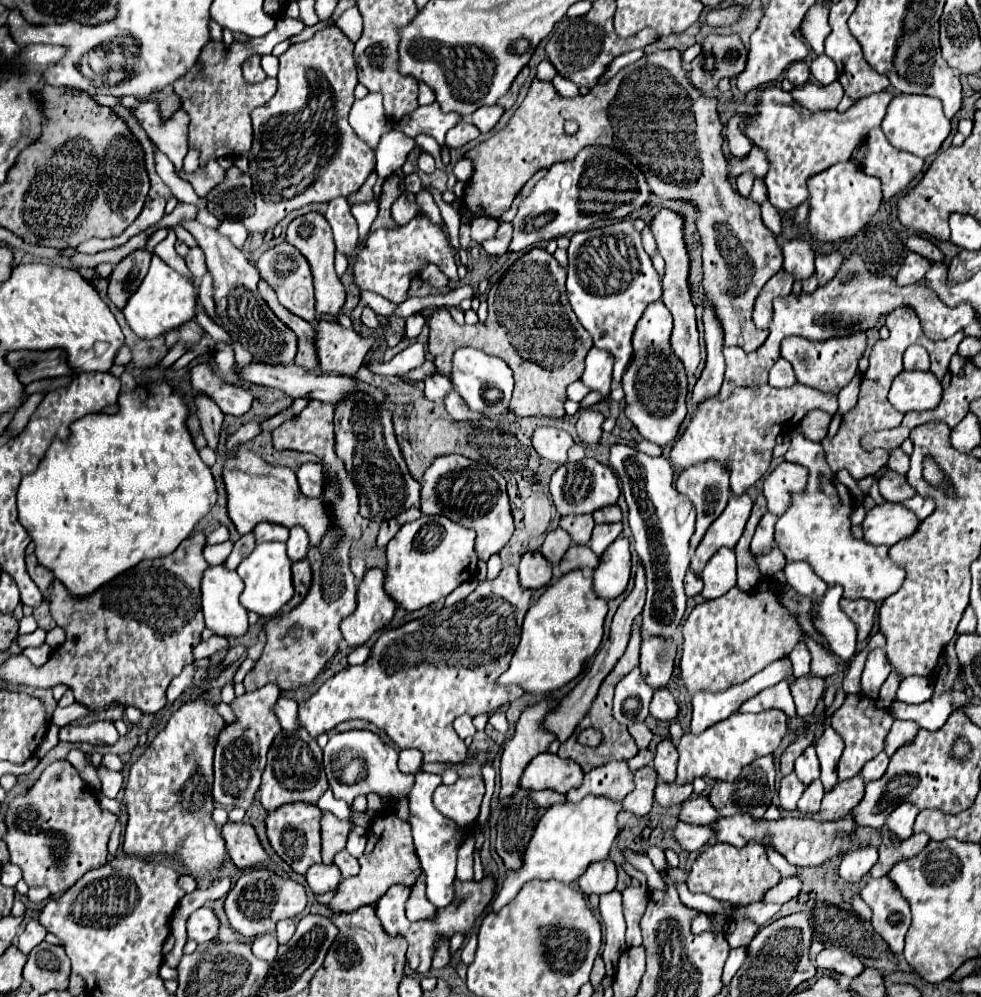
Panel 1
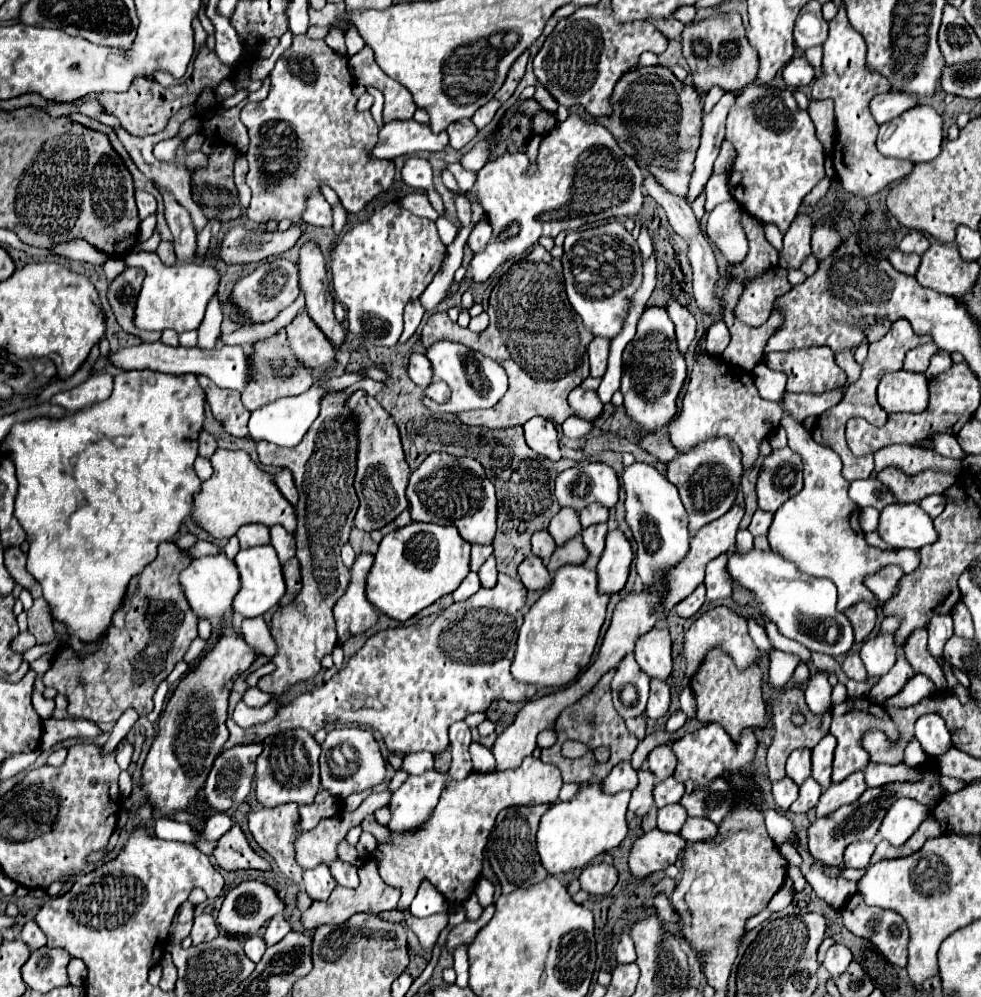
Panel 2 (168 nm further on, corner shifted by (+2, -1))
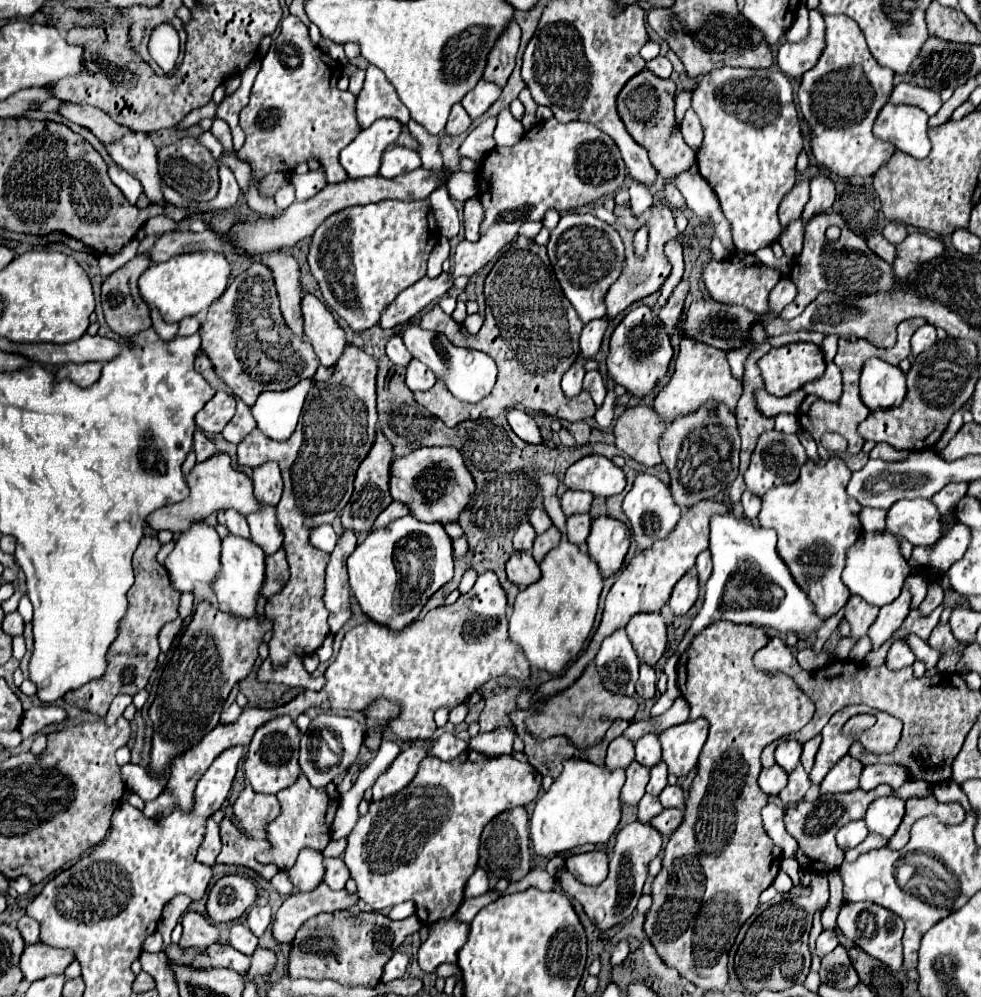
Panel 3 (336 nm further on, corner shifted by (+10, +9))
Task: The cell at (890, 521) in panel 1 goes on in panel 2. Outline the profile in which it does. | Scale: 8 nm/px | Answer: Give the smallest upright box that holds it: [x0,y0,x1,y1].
[877,504,937,548]

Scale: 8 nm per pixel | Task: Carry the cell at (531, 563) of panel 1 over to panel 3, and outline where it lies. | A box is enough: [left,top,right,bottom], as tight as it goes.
[507,552,541,588]

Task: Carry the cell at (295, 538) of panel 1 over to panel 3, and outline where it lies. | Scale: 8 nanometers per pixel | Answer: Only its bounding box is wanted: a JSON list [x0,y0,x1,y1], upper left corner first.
[247,506,283,554]

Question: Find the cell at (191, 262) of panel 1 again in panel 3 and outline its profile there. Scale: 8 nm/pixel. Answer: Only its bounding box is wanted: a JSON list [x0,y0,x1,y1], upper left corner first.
[103,132,163,202]

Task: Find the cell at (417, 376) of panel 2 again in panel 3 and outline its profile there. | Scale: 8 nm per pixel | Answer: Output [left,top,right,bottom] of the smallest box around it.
[385,336,413,366]

